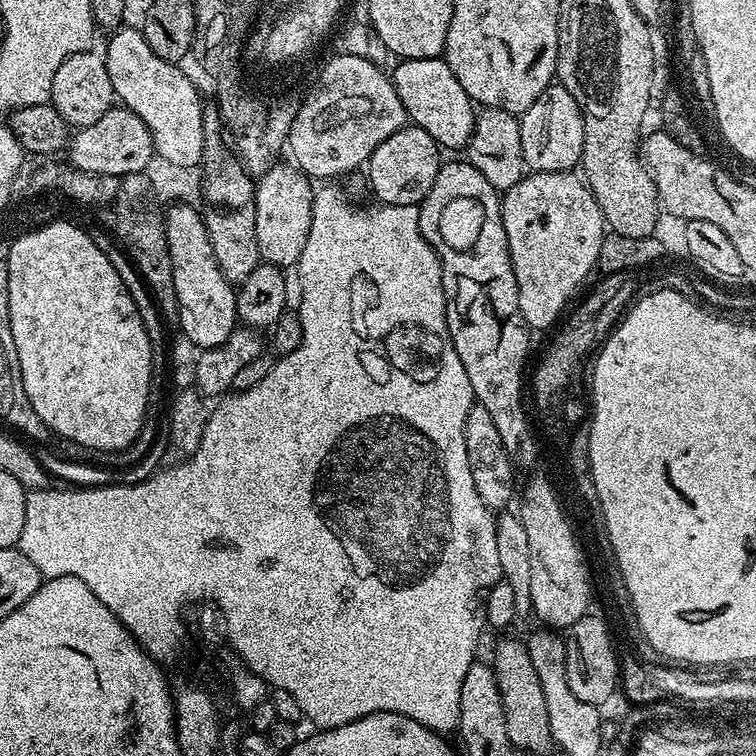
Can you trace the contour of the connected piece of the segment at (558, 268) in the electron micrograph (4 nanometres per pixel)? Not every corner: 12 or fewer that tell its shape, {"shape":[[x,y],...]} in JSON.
{"shape":[[532,172],[500,213],[532,330],[585,287],[606,235],[579,175]]}

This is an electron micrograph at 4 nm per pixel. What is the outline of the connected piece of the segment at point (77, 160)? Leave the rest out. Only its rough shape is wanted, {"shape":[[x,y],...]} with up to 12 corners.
{"shape":[[113,106],[71,137],[66,160],[90,174],[144,172],[152,135]]}

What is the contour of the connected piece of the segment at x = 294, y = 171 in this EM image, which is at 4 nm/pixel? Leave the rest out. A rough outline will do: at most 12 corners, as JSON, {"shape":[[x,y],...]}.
{"shape":[[276,163],[256,184],[263,263],[295,269],[310,238],[313,181]]}

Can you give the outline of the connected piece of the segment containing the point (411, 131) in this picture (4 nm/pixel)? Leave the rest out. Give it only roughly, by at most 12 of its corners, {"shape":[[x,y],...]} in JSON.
{"shape":[[405,126],[370,154],[368,184],[380,204],[419,206],[442,149]]}

